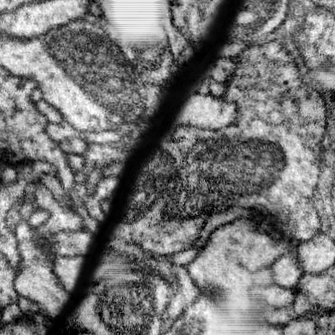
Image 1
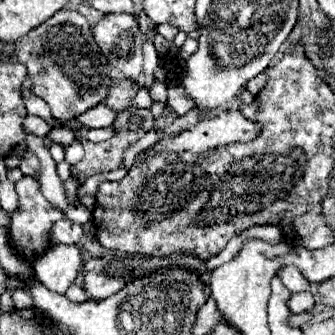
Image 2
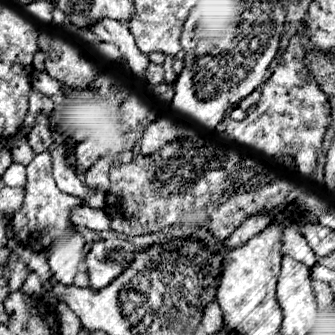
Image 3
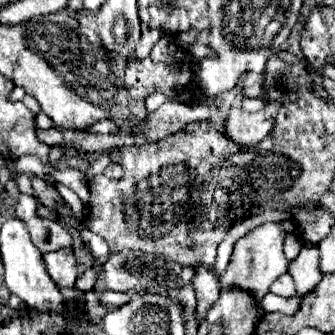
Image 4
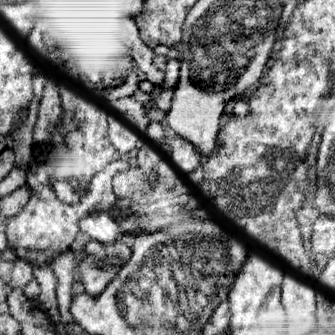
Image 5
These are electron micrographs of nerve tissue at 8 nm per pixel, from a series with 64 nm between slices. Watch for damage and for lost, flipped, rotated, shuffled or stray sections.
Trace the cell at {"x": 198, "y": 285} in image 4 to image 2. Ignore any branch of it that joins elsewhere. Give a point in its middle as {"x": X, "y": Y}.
{"x": 209, "y": 315}

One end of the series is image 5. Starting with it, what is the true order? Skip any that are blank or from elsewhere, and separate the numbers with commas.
5, 3, 2, 1, 4

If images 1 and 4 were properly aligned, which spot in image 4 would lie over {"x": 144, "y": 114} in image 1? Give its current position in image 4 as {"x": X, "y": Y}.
{"x": 116, "y": 100}

